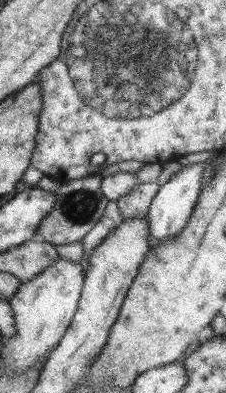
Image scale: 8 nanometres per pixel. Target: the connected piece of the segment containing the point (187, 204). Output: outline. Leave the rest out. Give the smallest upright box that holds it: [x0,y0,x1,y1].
[147,162,204,246]

